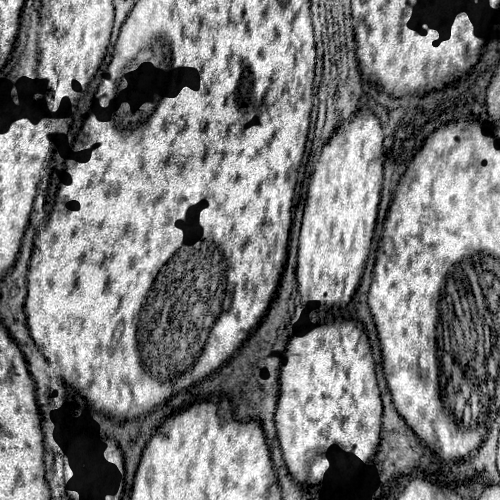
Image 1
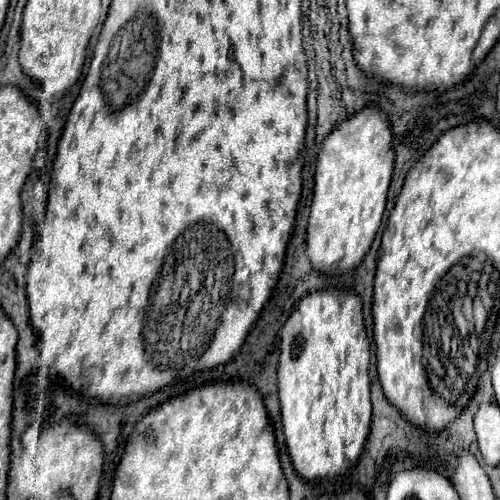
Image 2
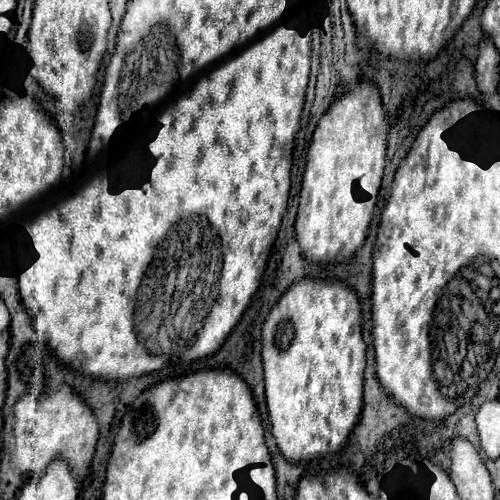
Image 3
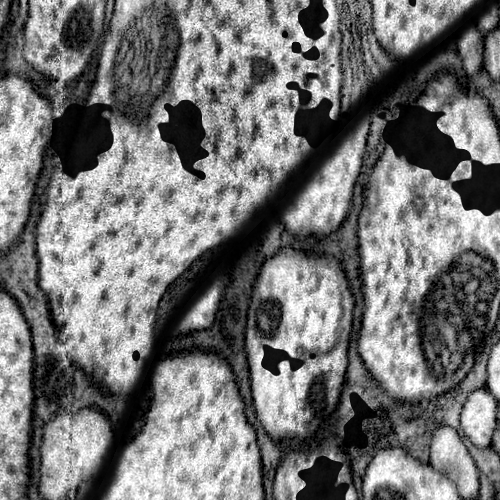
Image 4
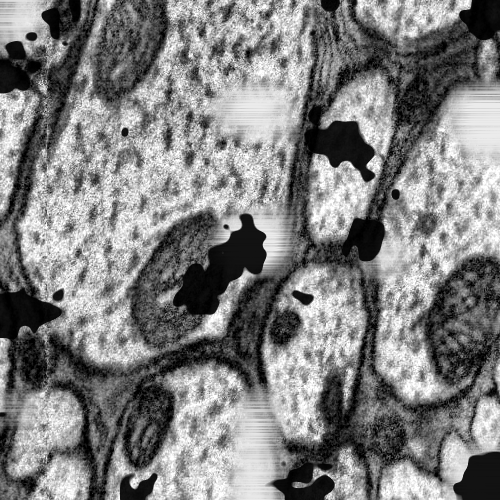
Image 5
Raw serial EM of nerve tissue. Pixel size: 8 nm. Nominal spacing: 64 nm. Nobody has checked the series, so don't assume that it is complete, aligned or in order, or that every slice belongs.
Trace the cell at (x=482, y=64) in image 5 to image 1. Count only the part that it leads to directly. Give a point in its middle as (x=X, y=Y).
(x=497, y=93)

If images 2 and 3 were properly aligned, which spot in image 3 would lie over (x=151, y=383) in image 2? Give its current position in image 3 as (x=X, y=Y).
(x=147, y=371)

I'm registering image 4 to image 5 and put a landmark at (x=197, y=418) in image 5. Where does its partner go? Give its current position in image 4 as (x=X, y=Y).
(x=181, y=405)

